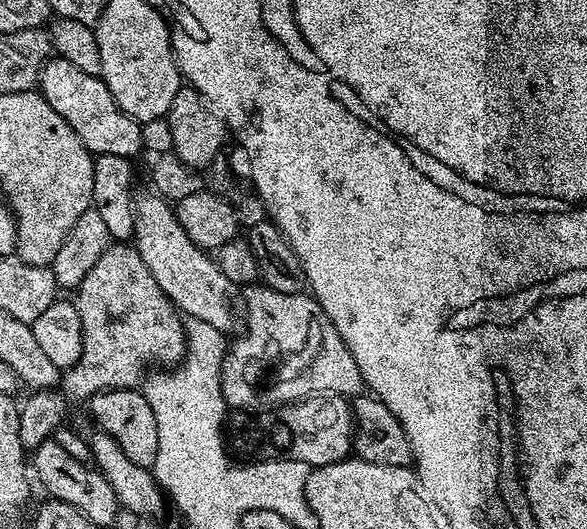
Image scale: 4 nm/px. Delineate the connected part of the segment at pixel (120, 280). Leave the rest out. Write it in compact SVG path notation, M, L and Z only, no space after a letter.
M111 243L110 247L104 250L104 254L100 254L100 262L96 262L96 266L92 266L92 270L88 270L88 278L84 278L84 282L78 285L76 295L78 295L76 303L78 305L78 313L80 314L80 322L82 323L82 353L71 368L65 369L64 375L60 380L60 388L63 388L72 399L86 402L89 401L91 396L104 390L135 387L147 375L148 369L151 367L149 364L153 360L159 360L162 363L159 365L162 366L173 366L186 355L186 329L183 317L175 308L174 303L166 297L164 290L160 290L160 286L156 286L156 278L152 278L152 273L148 271L148 266L144 266L144 258L140 258L138 249L129 243Z

